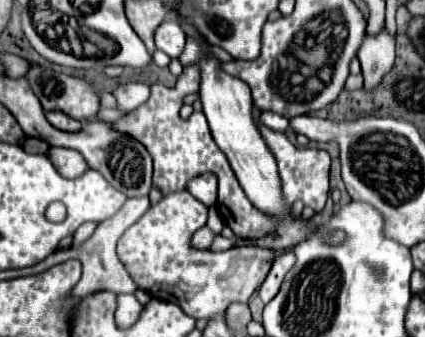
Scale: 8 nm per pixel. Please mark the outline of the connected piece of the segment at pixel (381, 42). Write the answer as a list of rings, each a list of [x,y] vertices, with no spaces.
[[[383,27],[379,33],[367,33],[357,57],[361,61],[361,71],[365,77],[365,89],[373,89],[383,75],[393,67],[395,61],[395,35]]]

